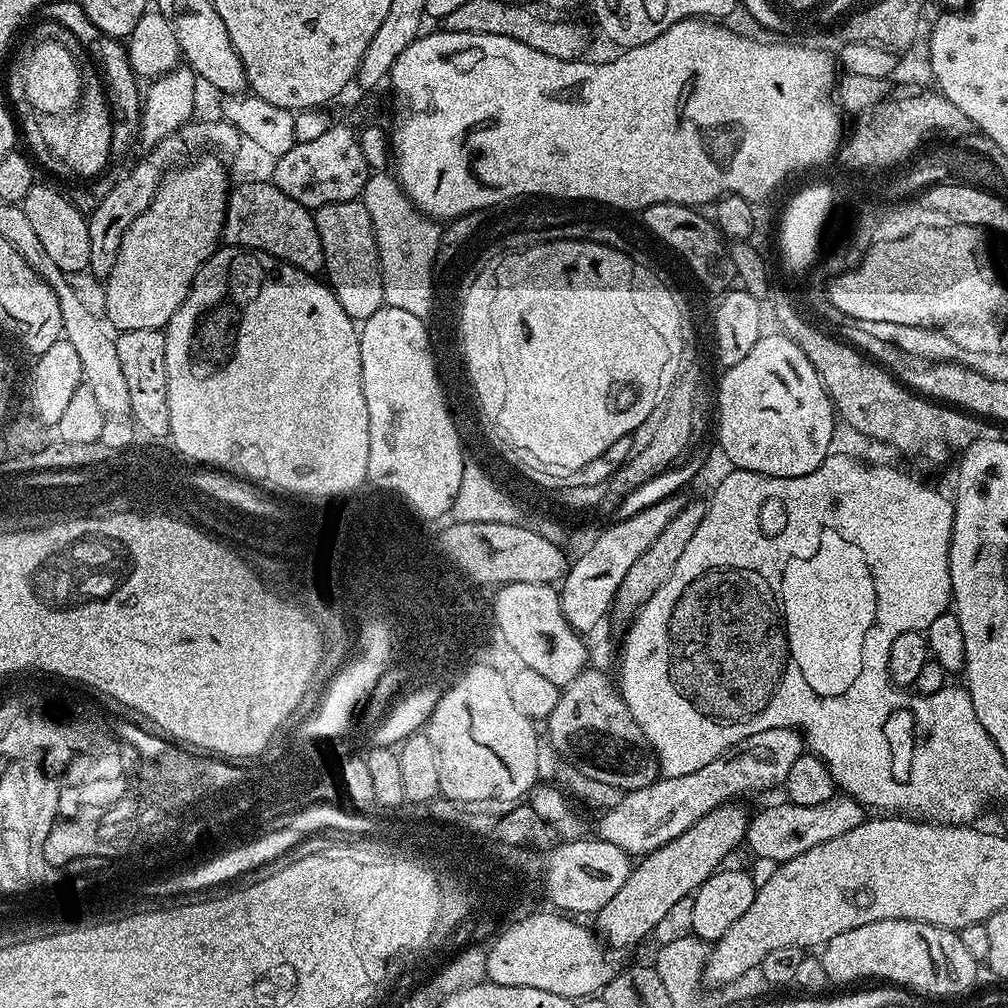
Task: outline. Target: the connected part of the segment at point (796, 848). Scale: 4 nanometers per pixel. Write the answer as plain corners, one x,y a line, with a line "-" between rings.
843,794
832,796
830,802
822,802
822,806
798,806
787,802
772,804
749,819
746,848
755,858
770,858
782,865
790,858
798,858
798,854
806,854
806,850
814,850
814,846
822,846
822,842
830,842
830,838
847,834
865,818
864,805

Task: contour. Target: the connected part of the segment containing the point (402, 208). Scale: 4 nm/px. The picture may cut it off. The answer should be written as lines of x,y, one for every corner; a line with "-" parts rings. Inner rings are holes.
380,174
373,175
364,187
362,203
370,210
370,222
374,226
385,305
407,310
415,316
431,317
434,307
432,271
435,256
442,252
441,225
431,216
425,216
409,200
395,178
383,180

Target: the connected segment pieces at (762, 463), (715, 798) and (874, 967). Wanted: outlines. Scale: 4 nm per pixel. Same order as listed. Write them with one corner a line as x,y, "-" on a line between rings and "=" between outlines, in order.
783,334
768,335
761,335
760,340
754,342
750,354
746,354
742,362
734,362
734,366
721,371
720,385
716,384
714,388
714,433
719,440
719,451
724,451
733,469
741,468
778,478
794,478
817,470
819,464
833,451
832,439
836,436
838,413
832,407
832,400
810,358
802,354
802,350
790,337
=
794,728
762,730
759,734
750,734
750,738
742,738
742,742
714,758
714,762
706,762
706,766
701,766
690,774
682,774
682,778
657,778
650,786
642,786
633,792
624,792
616,804
601,815
604,817
600,820
599,839
618,846
618,850
627,852
629,857
646,856
666,846
666,842
678,838
678,834
690,830
690,826
694,826
698,818
710,814
710,810
729,802
739,801
744,798
740,796
746,795
747,792
764,792
767,788
779,789
786,782
786,774
790,774
790,766
794,766
794,762
798,762
798,758
805,755
805,752
806,741
=
883,920
882,922
870,922
866,926
854,926
854,930
846,930
842,934
830,938
830,942
823,945
819,957
822,966
826,966
826,974
833,985
850,984
846,986
852,986
855,985
852,984
855,980
872,980
868,982
887,982
889,985
899,986
916,994
925,992
928,996
960,996
963,992
970,991
976,984
976,968
978,968
977,960
967,952
966,946
962,946
959,935
953,929
930,926
926,922
918,922
917,920

